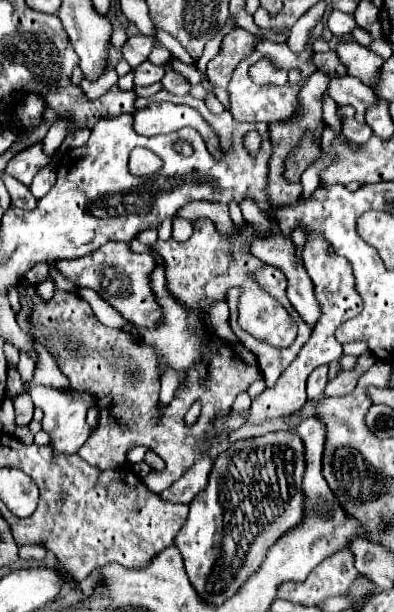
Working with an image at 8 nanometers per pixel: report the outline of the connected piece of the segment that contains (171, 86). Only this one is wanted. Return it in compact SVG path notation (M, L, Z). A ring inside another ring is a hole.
M172 68L166 70L166 74L164 74L164 78L160 82L172 94L188 94L188 90L190 90L190 84L186 82L186 78L182 74L174 72Z

